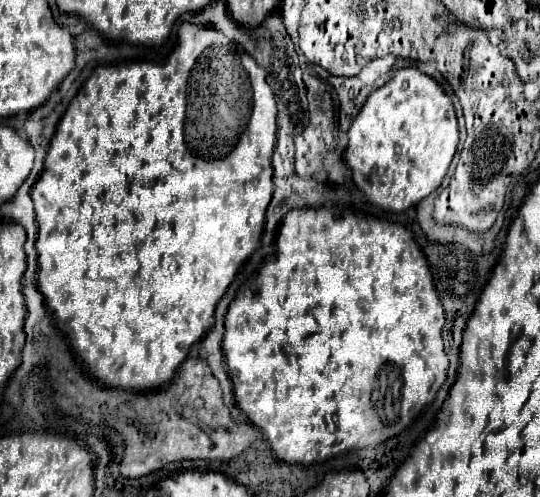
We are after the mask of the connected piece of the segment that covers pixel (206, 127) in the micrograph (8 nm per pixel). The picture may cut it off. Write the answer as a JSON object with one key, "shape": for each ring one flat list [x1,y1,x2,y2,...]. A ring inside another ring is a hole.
{"shape":[[184,23,176,37,176,47,163,65,150,61,132,61,97,67,76,97,64,111,58,129,50,141,42,177,34,183,30,195,34,197,34,211,38,221,38,287,54,311,60,329,68,335,74,351,86,365,86,371,108,387,122,387,134,391,158,389,172,381,178,365,188,357,190,347,214,323,214,307,228,289,242,261,246,261,260,245,264,231,266,209,272,199,272,153,276,143,276,99,266,83,266,71,260,69,238,43,226,39,218,29,208,25],[198,135,206,145,208,157,192,153,190,137]]}

